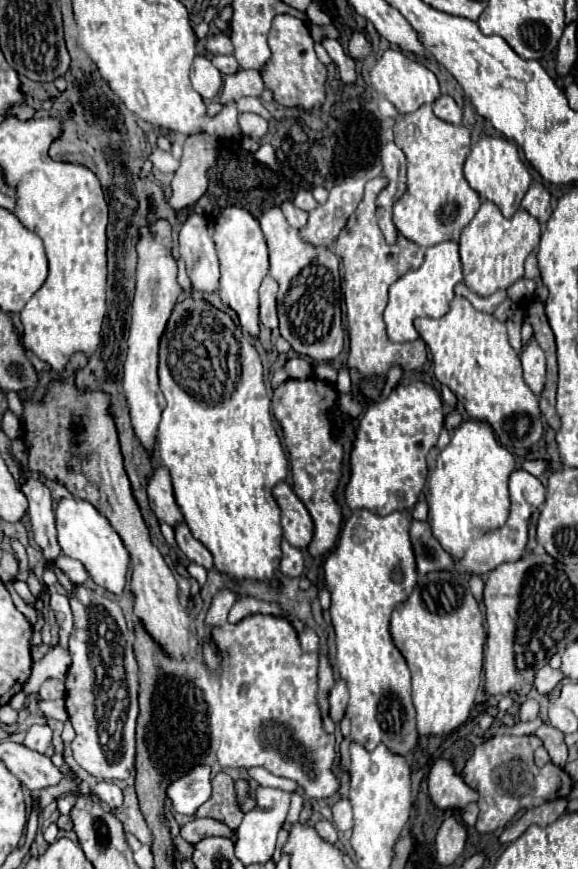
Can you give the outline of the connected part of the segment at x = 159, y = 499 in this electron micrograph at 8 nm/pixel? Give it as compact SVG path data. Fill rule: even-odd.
M165 467L155 469L155 473L151 475L147 495L149 495L149 505L151 505L153 513L157 515L157 519L167 523L169 527L177 527L177 523L185 521L181 515L181 509L173 497L171 477Z

